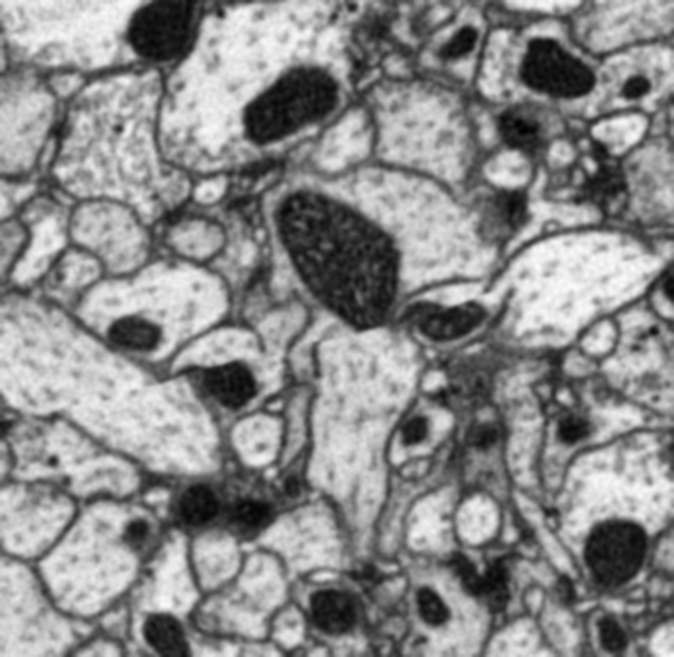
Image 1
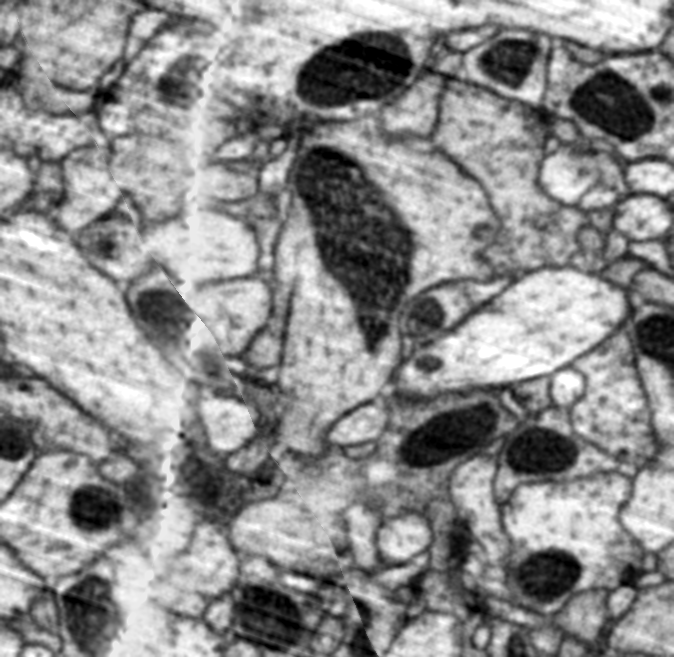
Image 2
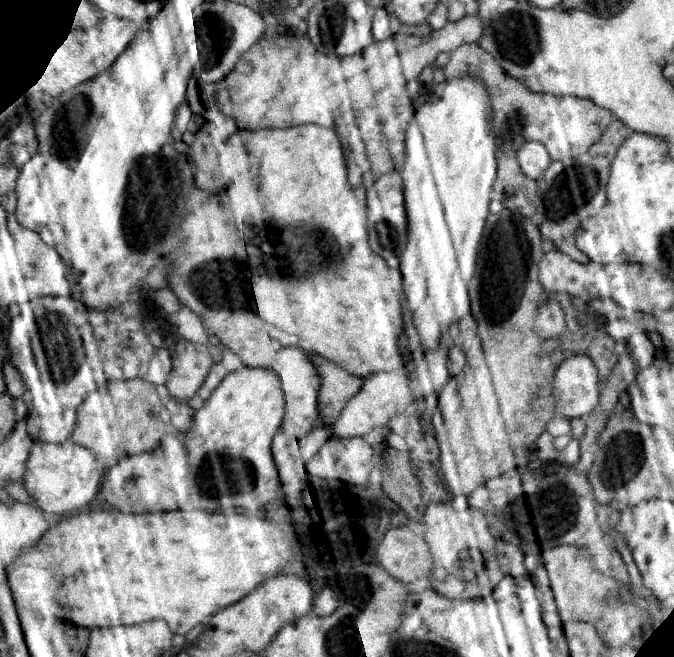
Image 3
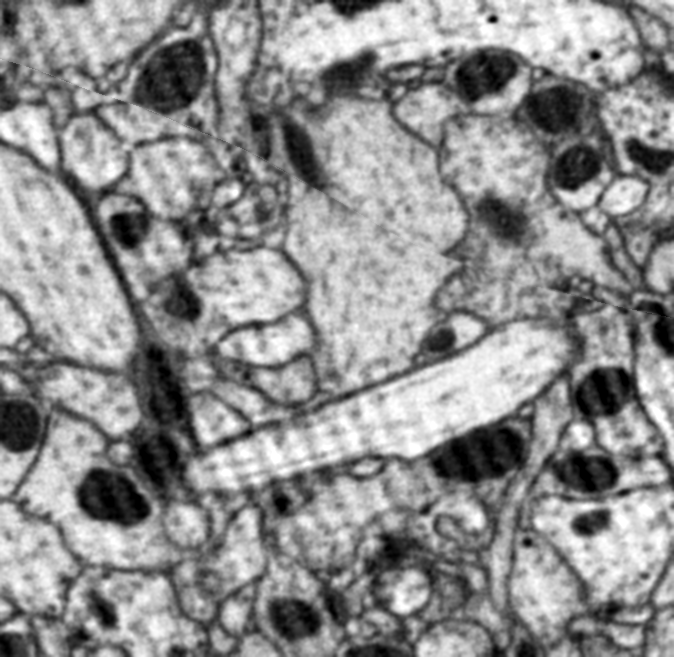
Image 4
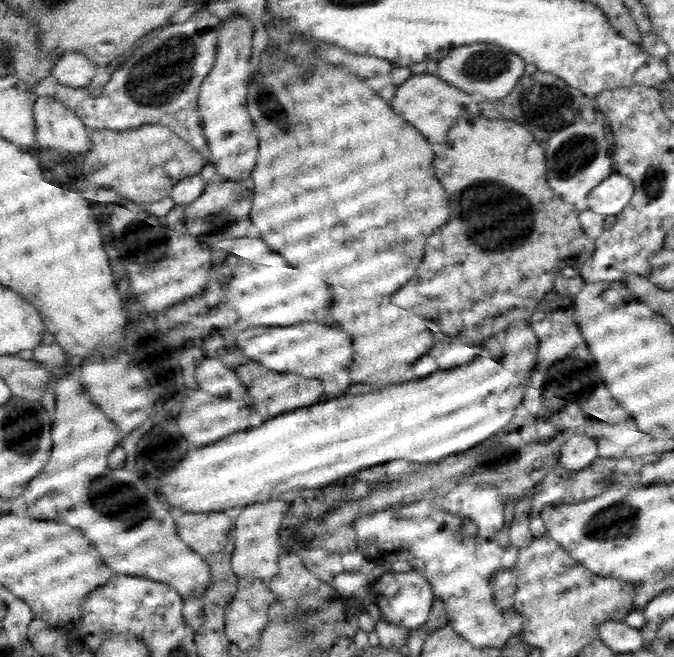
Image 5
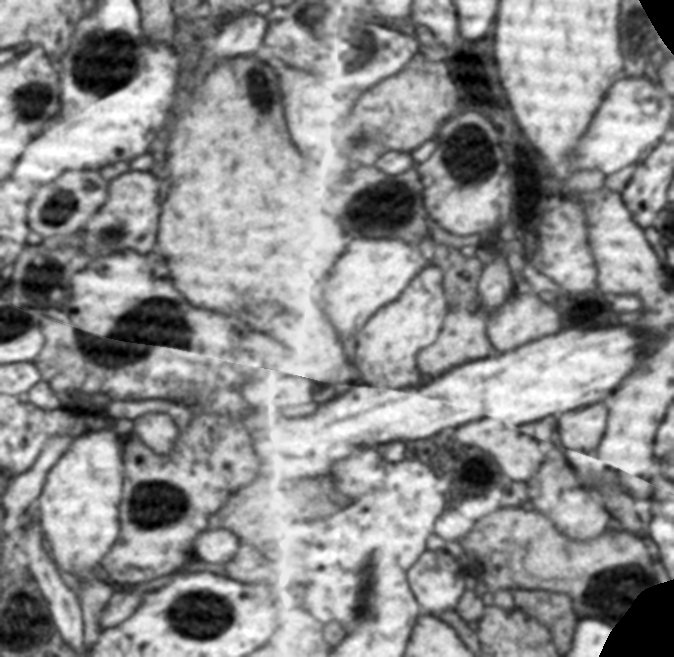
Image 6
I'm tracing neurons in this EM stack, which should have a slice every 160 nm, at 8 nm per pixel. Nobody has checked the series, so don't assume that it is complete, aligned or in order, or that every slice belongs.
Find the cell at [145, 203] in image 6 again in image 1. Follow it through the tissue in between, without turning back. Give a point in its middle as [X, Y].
[350, 142]

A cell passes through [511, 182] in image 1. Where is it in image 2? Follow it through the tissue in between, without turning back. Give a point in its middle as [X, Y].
[566, 174]

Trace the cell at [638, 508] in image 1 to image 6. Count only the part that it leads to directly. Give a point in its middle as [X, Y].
[169, 652]

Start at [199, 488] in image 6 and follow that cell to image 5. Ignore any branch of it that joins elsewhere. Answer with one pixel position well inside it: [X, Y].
[565, 387]

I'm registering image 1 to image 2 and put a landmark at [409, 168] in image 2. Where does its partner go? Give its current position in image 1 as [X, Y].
[369, 182]

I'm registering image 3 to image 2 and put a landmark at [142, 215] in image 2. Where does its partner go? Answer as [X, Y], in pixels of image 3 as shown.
[155, 451]

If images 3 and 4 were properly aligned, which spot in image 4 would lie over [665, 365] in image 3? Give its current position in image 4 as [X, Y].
[477, 646]

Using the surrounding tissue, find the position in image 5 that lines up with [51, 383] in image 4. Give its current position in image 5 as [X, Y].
[58, 386]

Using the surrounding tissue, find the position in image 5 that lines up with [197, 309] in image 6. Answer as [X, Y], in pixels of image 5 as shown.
[437, 221]

